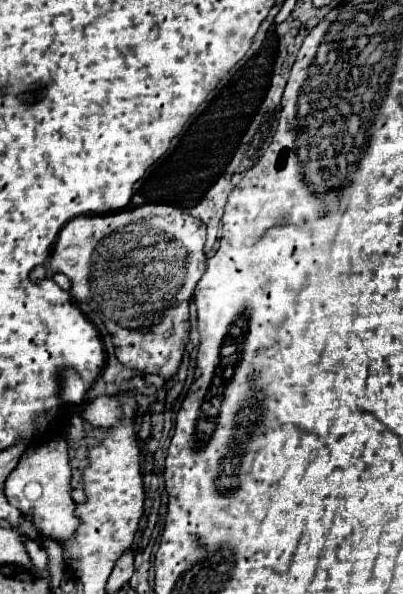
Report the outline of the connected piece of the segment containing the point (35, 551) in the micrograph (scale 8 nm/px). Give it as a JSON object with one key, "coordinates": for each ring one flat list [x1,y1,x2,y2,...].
{"coordinates":[[28,540,26,548,28,548,28,554,30,554,30,558,32,558,32,566,34,566,36,570,46,568,46,564,48,564,48,554,46,554,46,550,40,546,40,542]]}

